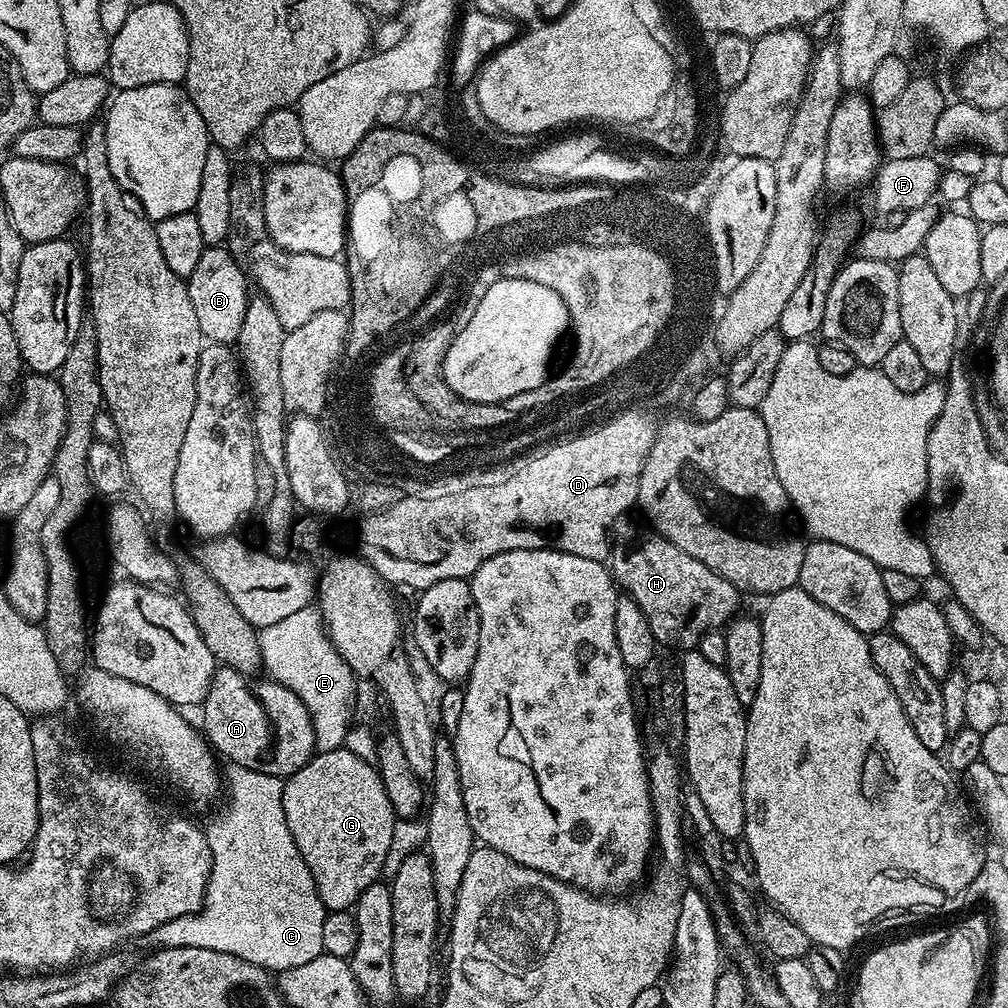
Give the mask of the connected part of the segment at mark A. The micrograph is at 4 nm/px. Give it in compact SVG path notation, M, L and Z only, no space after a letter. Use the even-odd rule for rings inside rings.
M217 667L208 687L208 693L202 701L202 709L204 708L203 735L209 745L221 757L224 755L231 765L237 764L246 770L258 770L258 774L270 774L281 778L293 776L305 762L312 759L317 751L311 714L308 713L302 699L294 690L288 689L286 685L271 678L256 679L258 678L249 679L247 675L230 667Z

